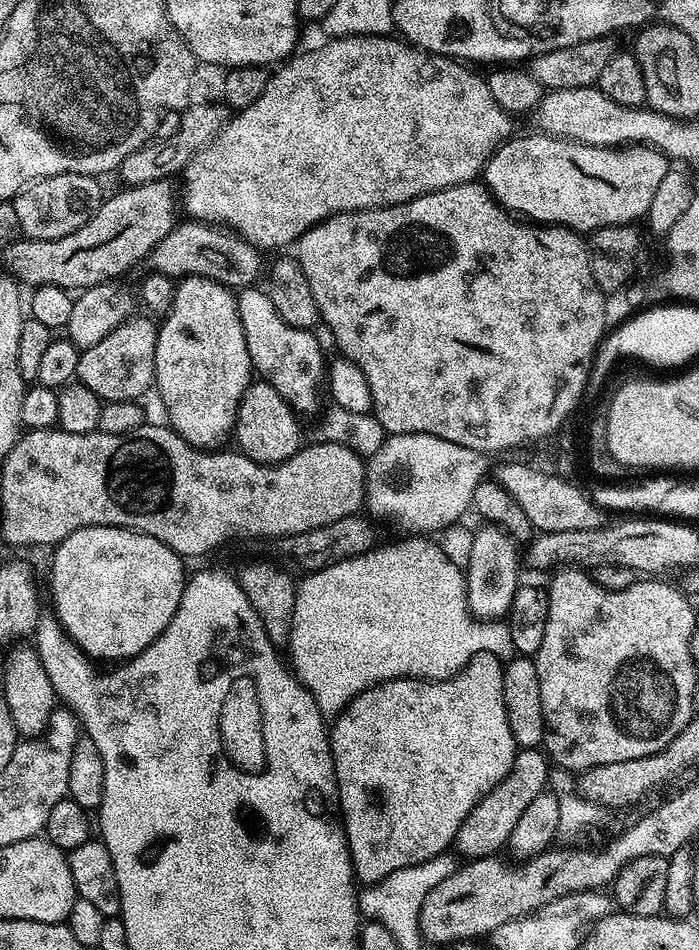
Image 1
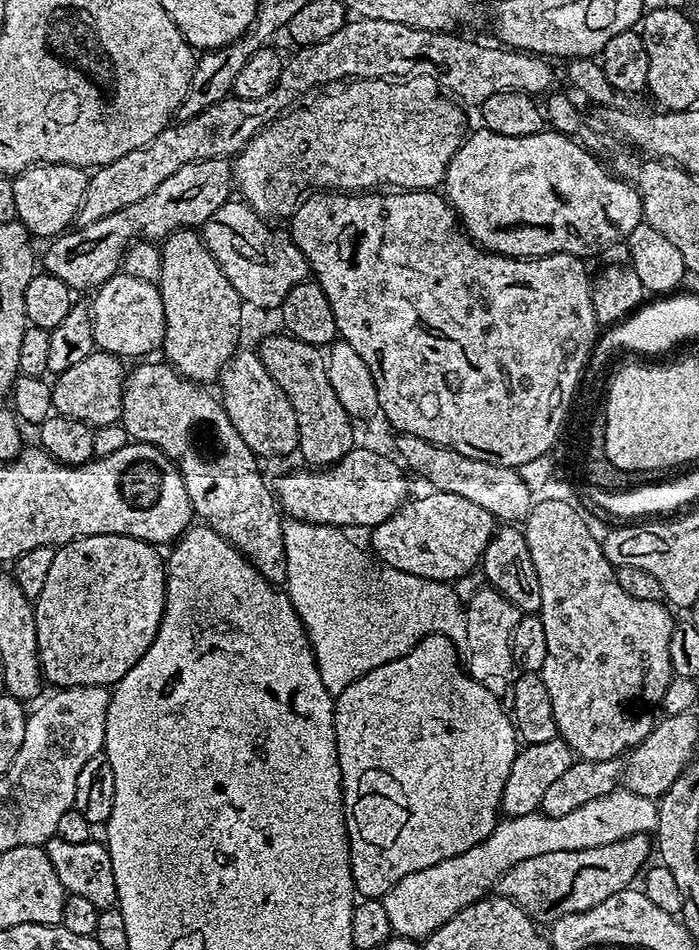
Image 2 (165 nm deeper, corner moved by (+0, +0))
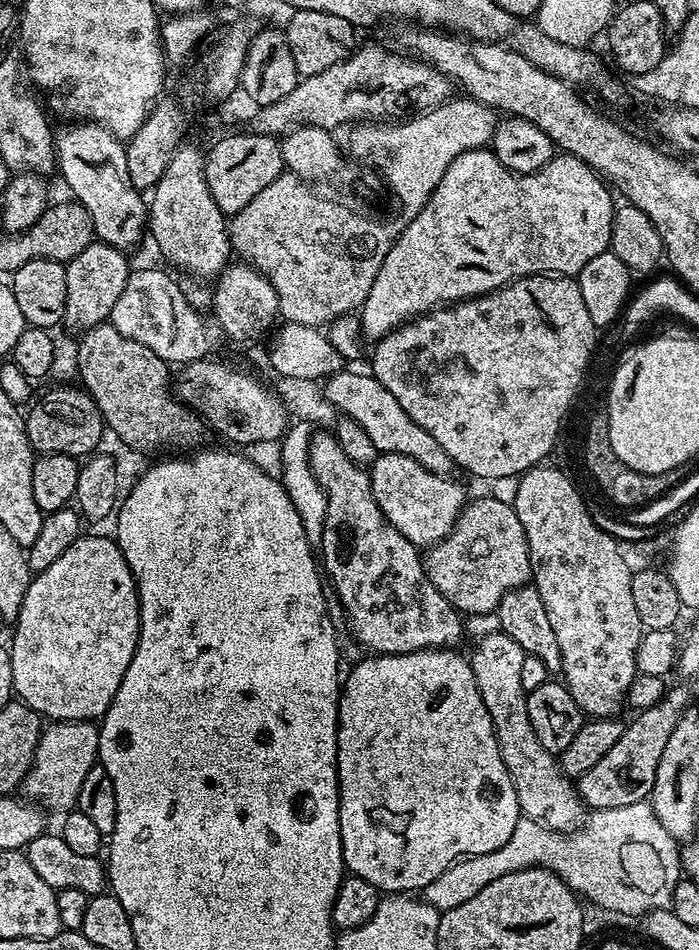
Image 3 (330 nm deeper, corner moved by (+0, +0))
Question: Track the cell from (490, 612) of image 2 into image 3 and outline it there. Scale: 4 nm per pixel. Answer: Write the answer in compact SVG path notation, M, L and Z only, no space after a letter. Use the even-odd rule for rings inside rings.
M505 632L486 633L470 652L478 694L482 694L482 702L486 702L498 750L510 774L510 782L514 782L523 819L555 832L575 832L586 819L586 805L576 793L575 783L564 775L557 757L538 742L538 734L534 734L534 726L530 726L530 710L526 710L528 693L522 690L521 681L525 655L522 646Z

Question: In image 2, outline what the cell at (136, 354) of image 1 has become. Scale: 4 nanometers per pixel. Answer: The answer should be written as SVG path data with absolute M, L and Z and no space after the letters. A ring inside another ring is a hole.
M93 350L82 362L59 373L52 384L52 407L59 415L85 420L93 429L117 423L122 414L122 398L126 379L125 361L108 352Z

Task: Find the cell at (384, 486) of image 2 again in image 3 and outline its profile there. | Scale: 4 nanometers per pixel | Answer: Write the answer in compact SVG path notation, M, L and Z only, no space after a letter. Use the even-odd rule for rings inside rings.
M379 453L370 465L370 475L374 502L378 502L390 526L421 550L427 550L449 536L466 503L463 486L452 480L451 475L434 474L426 470L426 466L414 462L414 458L406 458L402 454Z

